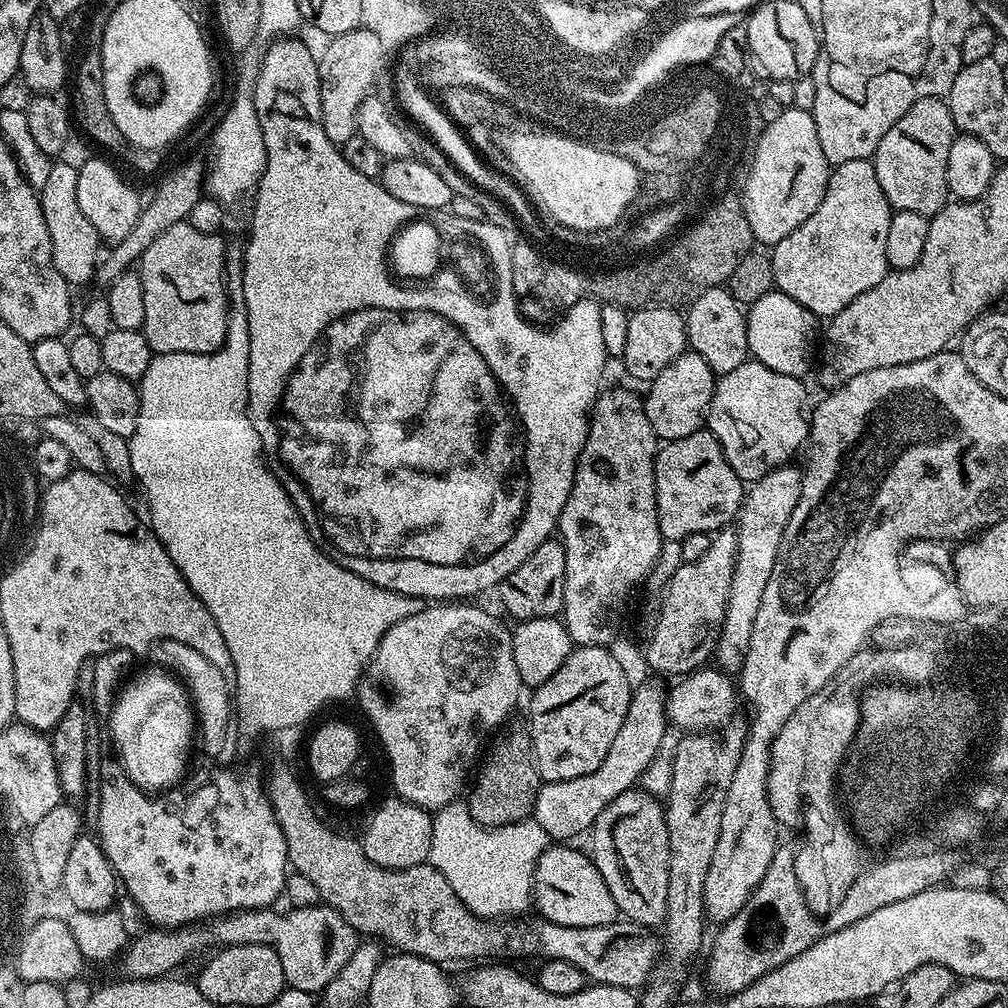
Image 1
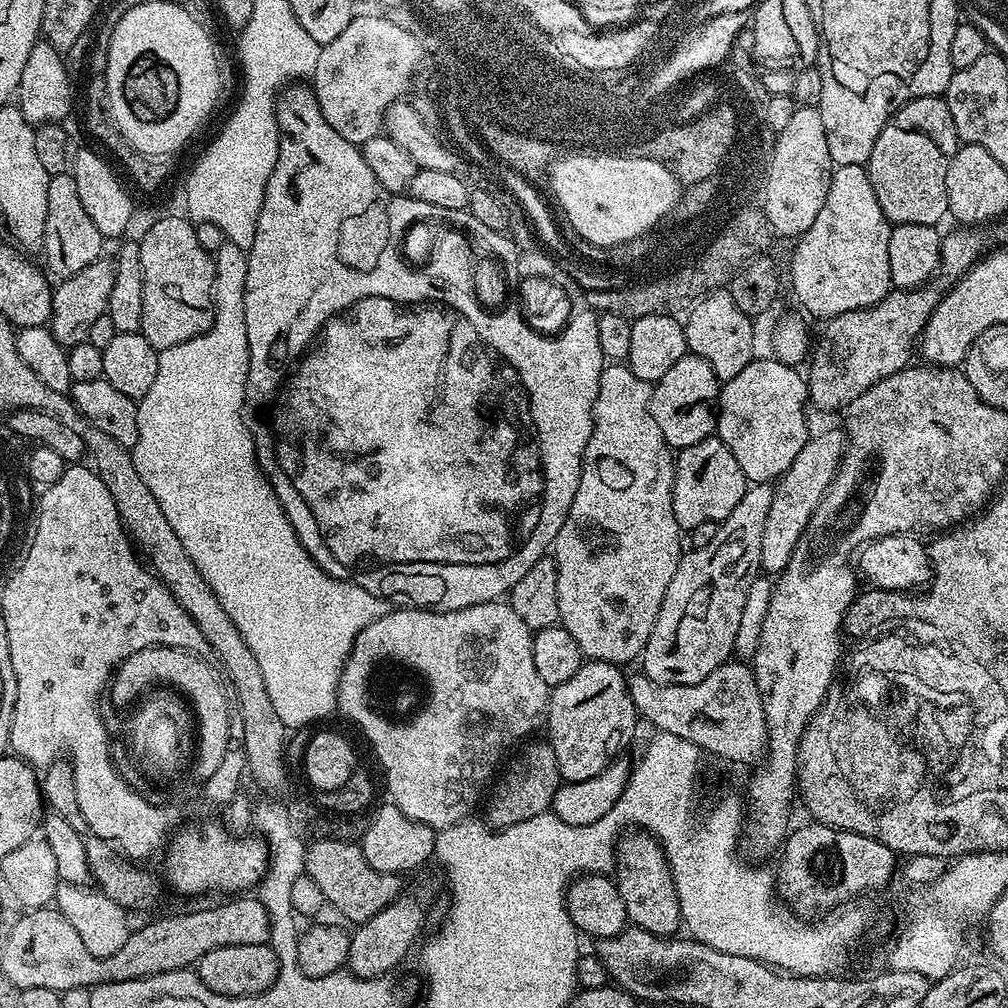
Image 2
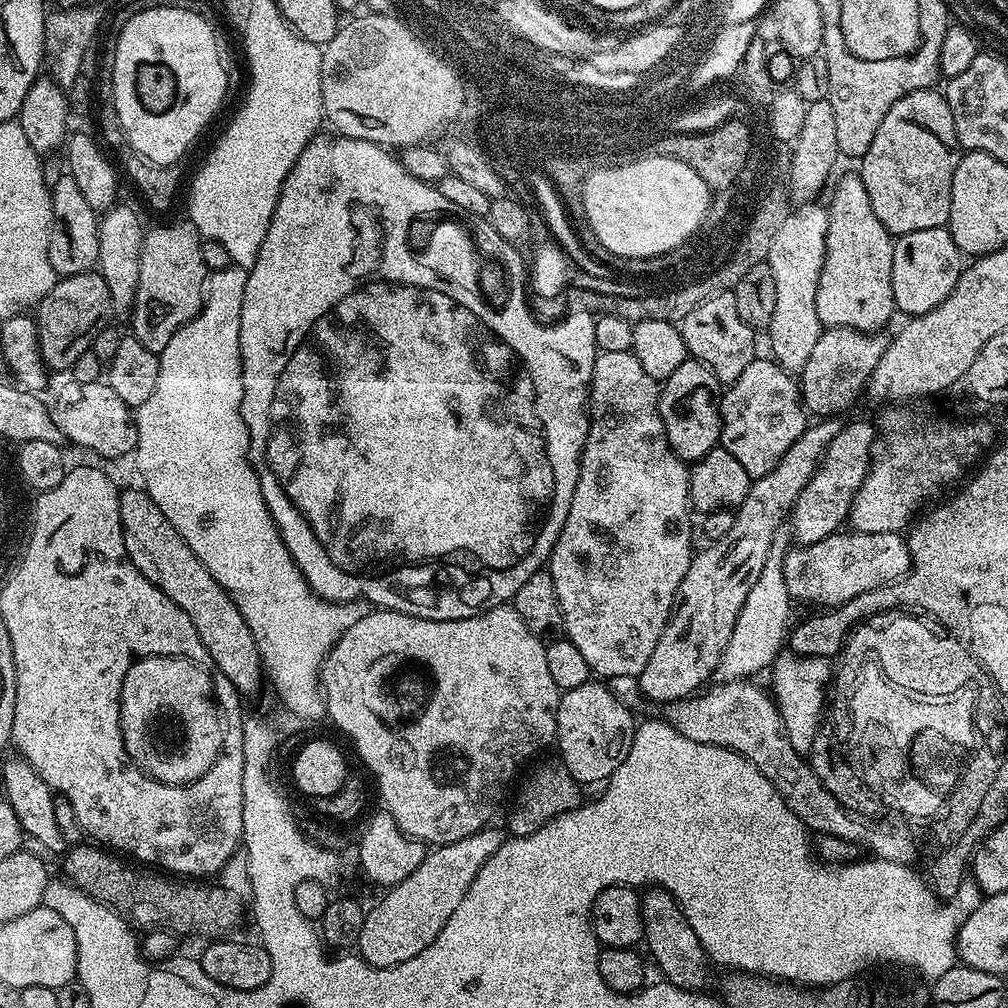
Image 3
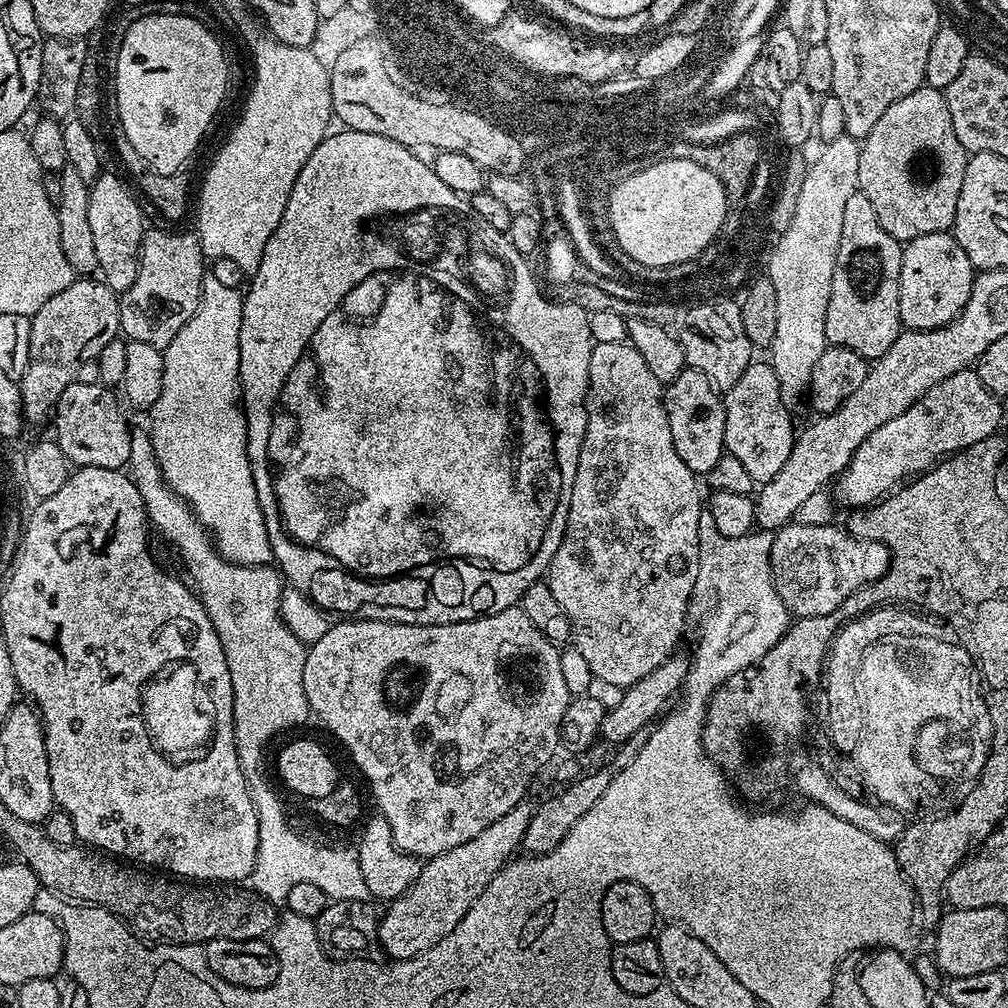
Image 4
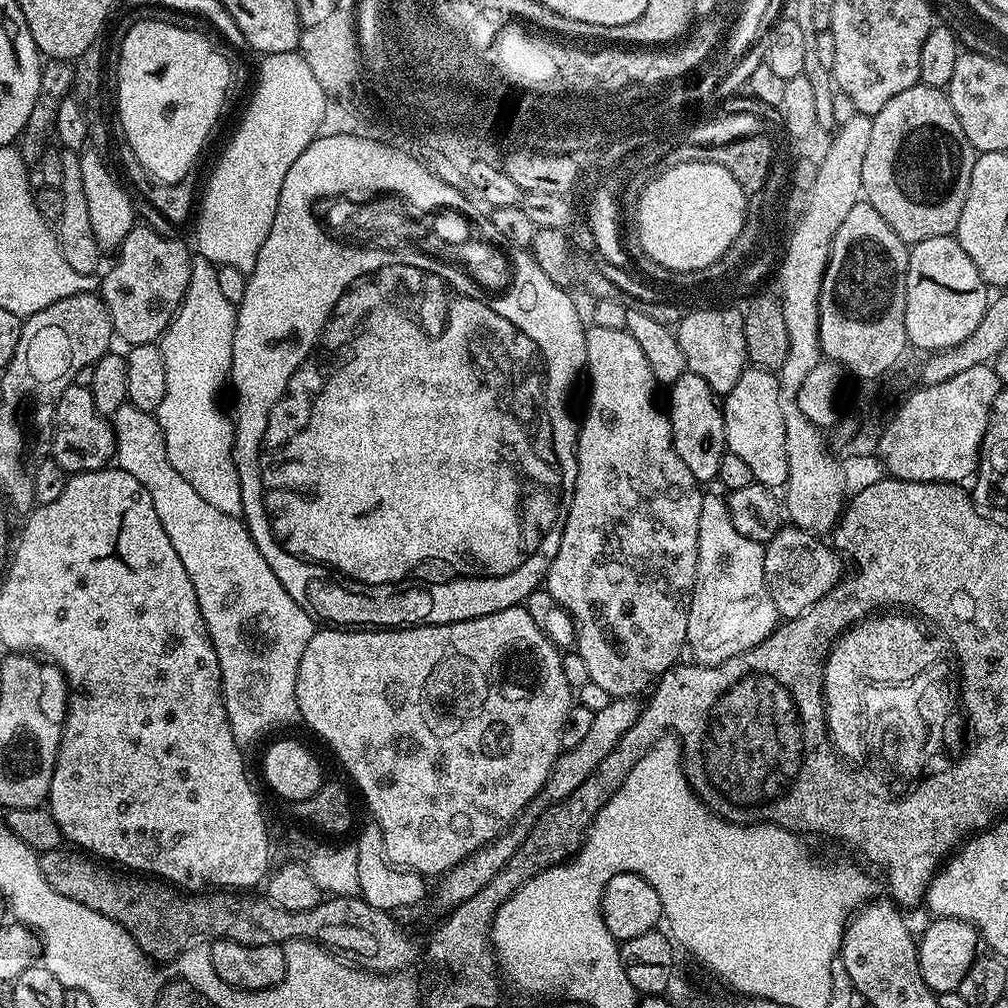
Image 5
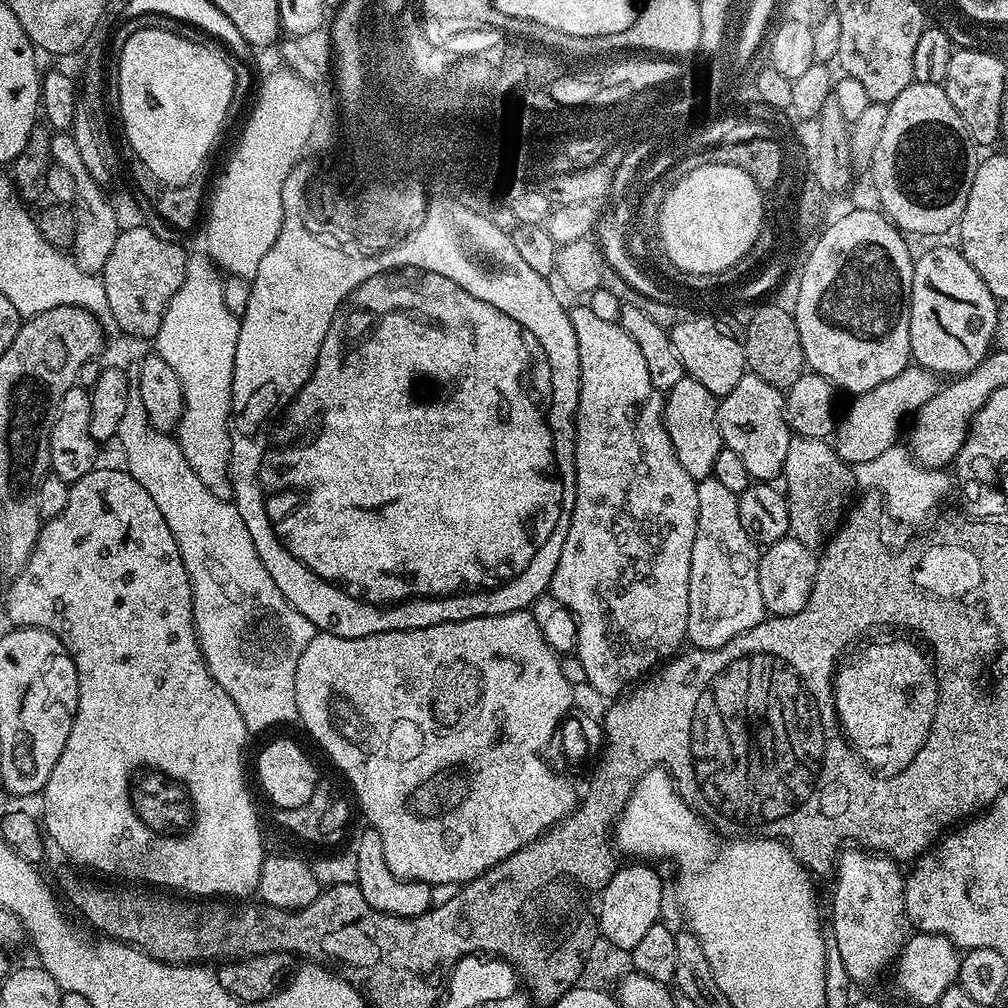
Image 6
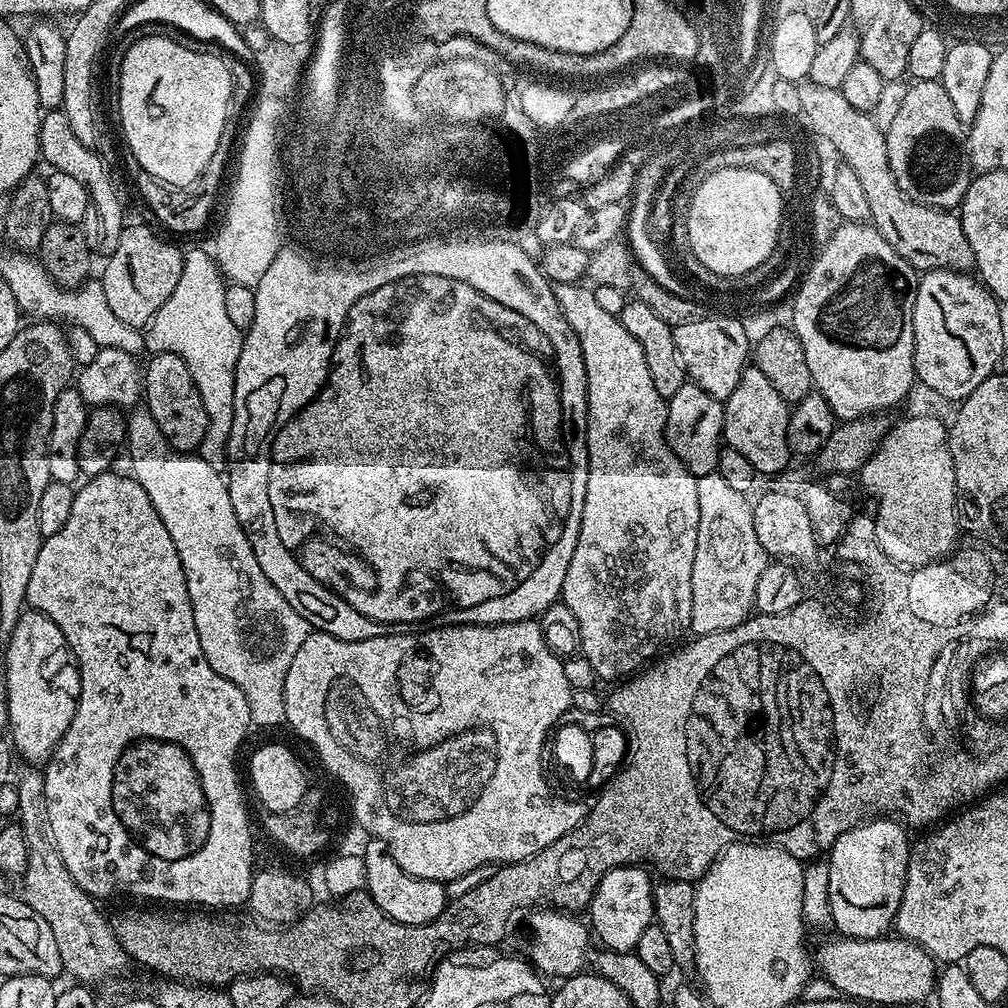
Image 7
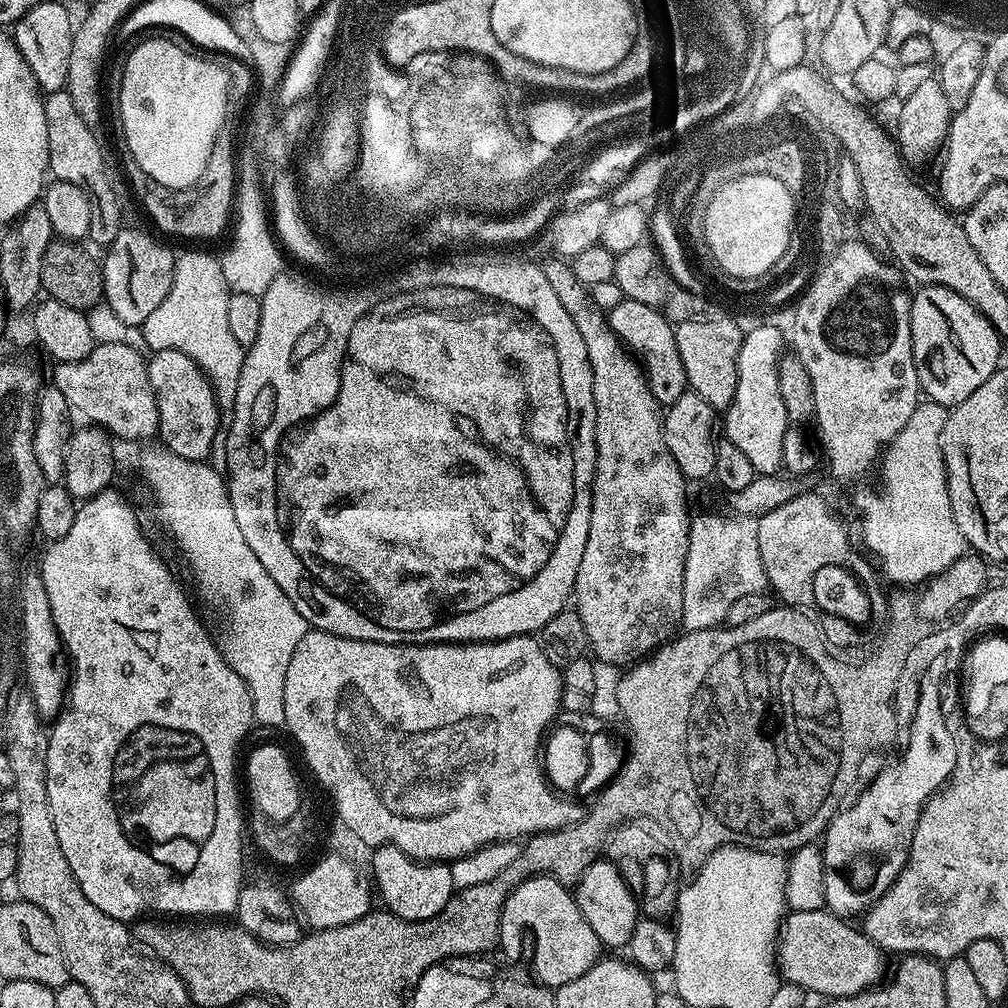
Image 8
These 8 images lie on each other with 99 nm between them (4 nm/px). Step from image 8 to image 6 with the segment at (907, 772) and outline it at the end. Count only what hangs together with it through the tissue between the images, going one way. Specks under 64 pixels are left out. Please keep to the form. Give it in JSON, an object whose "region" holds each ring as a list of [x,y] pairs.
{"region":[[[844,850],[835,869],[836,889],[832,892],[832,928],[830,935],[838,942],[838,954],[846,965],[853,985],[868,984],[893,967],[904,947],[904,881],[897,861],[872,850]]]}

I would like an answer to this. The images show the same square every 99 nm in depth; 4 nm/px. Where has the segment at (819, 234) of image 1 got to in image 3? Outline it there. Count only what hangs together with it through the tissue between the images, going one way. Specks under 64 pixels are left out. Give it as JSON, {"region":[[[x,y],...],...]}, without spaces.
{"region":[[[858,174],[844,176],[836,184],[832,192],[832,201],[827,201],[828,233],[826,234],[826,254],[822,274],[818,278],[818,318],[824,328],[853,328],[859,332],[880,332],[897,315],[894,302],[894,286],[890,282],[890,266],[892,265],[893,235],[878,222],[878,214],[874,214],[874,206],[870,206],[870,194],[866,194],[866,186],[862,186],[862,178]]]}

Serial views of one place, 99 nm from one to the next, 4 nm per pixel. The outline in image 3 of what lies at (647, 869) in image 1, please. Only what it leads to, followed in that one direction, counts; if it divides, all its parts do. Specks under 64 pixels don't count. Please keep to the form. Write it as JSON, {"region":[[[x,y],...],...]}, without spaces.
{"region":[[[656,886],[648,891],[643,893],[640,905],[644,919],[643,943],[648,944],[647,955],[650,960],[652,955],[653,962],[660,967],[660,972],[664,975],[663,979],[675,988],[685,988],[688,992],[707,989],[704,987],[708,984],[710,957],[705,952],[698,934],[694,934],[684,909],[665,888]]]}

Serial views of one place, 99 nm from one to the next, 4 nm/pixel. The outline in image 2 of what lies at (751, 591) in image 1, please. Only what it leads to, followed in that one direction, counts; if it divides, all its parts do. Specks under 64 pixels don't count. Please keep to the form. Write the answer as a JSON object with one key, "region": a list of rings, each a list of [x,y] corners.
{"region":[[[839,427],[832,428],[829,432],[820,432],[817,436],[816,433],[809,435],[802,450],[798,450],[798,458],[794,458],[792,465],[775,485],[760,550],[760,567],[765,573],[778,574],[788,564],[798,538],[802,538],[814,510],[822,502],[826,490],[840,469],[845,443],[846,437]]]}

